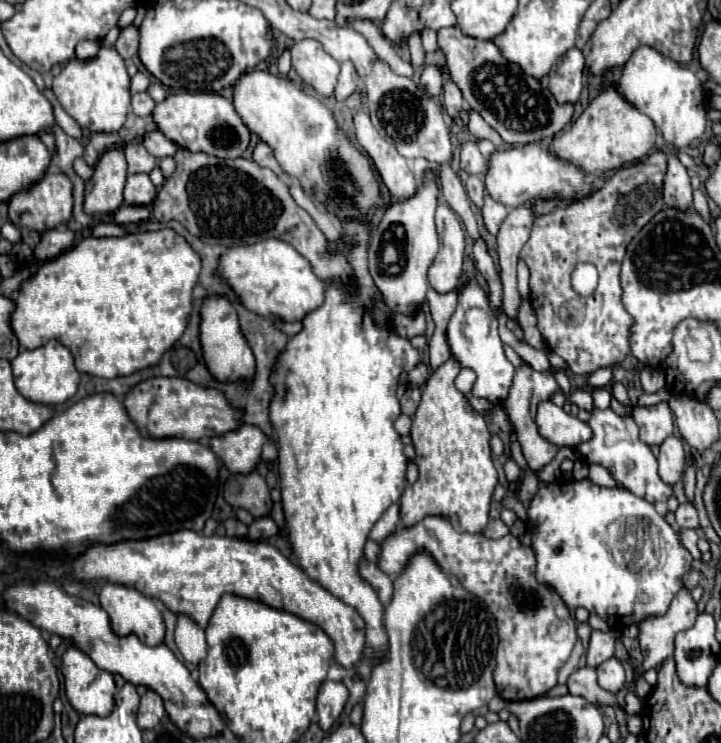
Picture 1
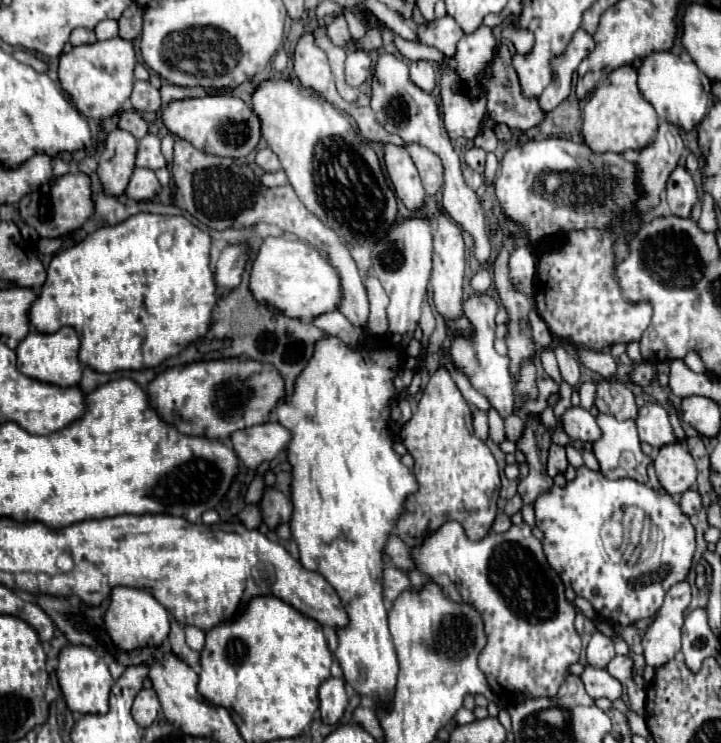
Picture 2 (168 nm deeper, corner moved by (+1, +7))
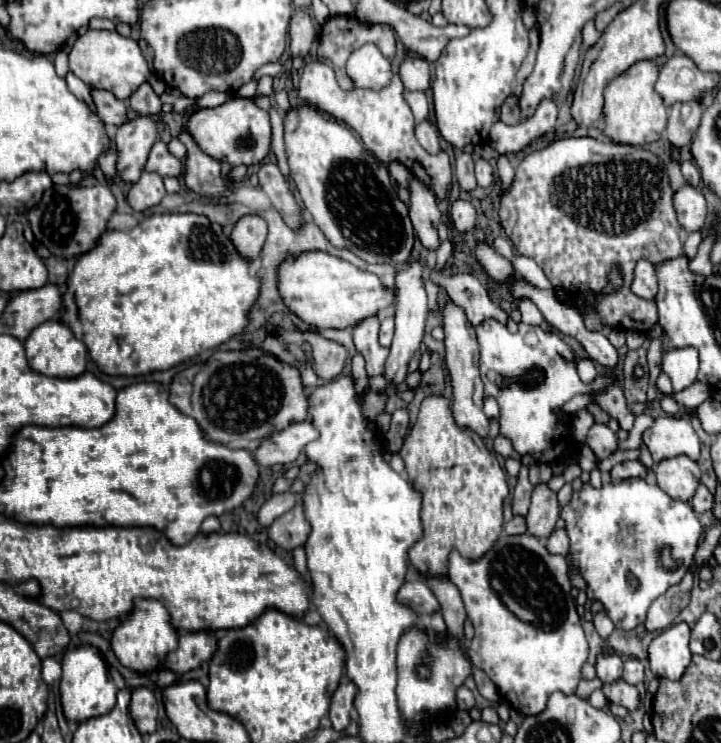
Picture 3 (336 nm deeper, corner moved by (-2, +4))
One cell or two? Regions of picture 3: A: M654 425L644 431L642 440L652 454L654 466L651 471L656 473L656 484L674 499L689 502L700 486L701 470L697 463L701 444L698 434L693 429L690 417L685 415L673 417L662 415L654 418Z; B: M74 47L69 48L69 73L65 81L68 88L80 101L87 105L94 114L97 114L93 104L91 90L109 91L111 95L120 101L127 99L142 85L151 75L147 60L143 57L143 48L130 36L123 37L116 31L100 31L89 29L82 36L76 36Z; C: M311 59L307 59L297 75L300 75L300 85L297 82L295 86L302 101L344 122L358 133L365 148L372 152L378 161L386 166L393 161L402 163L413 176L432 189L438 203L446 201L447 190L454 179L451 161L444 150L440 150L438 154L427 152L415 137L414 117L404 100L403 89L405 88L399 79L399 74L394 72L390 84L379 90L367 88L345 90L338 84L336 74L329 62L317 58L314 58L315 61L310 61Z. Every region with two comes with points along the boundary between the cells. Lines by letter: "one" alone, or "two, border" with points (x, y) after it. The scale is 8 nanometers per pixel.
A: two, border (696, 461), (685, 454), (678, 454), (664, 458), (654, 464)
B: two, border (69, 72), (73, 72), (91, 89)
C: one

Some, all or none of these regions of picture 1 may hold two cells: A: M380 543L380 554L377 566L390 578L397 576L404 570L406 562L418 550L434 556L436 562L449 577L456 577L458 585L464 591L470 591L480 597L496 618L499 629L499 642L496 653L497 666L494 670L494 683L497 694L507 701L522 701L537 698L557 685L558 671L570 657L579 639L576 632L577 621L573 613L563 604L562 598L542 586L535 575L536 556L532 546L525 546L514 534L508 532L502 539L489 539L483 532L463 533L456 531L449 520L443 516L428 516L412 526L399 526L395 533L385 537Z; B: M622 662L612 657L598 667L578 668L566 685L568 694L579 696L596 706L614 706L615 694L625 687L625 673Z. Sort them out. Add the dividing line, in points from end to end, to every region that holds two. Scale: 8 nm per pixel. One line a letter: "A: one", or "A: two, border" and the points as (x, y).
A: one
B: two, border (595, 668), (597, 683), (614, 694)

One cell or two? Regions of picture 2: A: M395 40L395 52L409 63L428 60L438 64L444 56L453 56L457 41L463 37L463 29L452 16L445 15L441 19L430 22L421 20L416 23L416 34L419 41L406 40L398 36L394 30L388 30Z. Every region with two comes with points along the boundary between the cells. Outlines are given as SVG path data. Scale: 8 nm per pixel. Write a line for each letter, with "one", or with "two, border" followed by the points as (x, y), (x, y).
A: two, border (417, 41), (434, 47), (444, 55)

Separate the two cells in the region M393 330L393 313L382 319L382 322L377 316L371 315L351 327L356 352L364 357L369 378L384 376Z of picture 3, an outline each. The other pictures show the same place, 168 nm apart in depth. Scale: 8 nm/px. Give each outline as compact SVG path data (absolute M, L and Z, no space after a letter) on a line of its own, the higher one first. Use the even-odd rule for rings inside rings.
M393 313L382 319L379 330L379 343L381 347L390 348L393 340L394 320Z
M371 315L351 327L356 352L364 357L369 378L384 376L386 360L389 357L389 348L381 347L379 343L380 326L378 317Z

